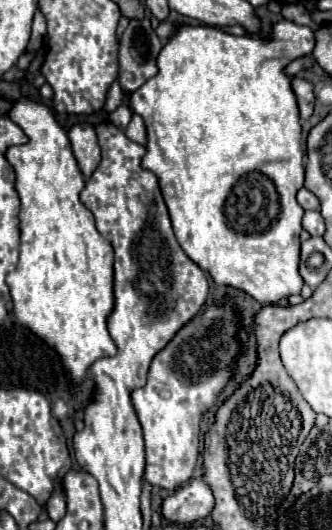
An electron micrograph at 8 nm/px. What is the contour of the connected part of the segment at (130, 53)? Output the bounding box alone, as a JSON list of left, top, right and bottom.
[120,19,162,93]

